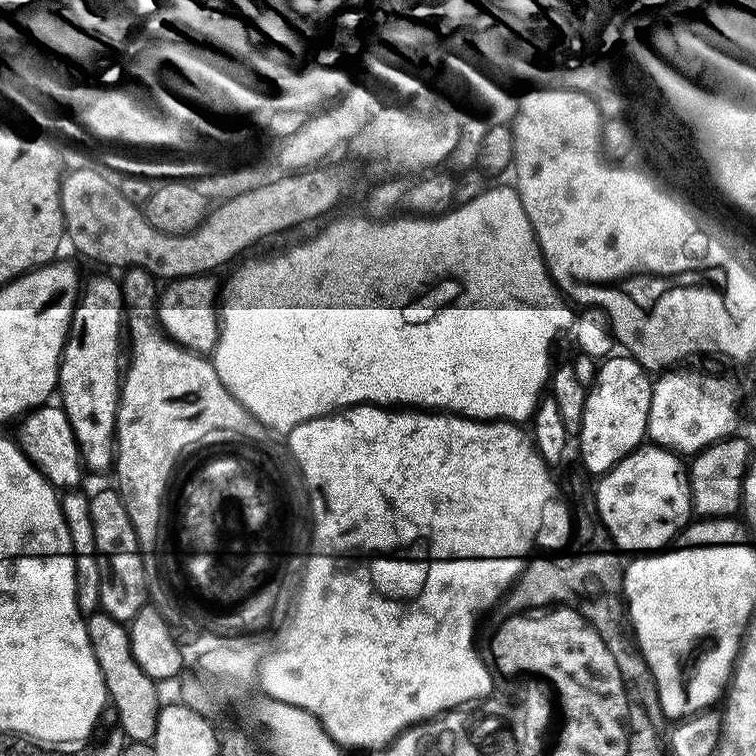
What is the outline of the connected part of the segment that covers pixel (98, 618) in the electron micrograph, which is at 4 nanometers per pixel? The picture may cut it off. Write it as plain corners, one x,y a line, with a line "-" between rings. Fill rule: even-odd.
96,614
87,621
88,633
102,658
102,666
108,675
109,689
120,699
122,716
128,719
128,728
140,742
154,742
159,739
159,728
167,715
168,688
164,677
157,676
140,657
131,631
123,623
105,614

